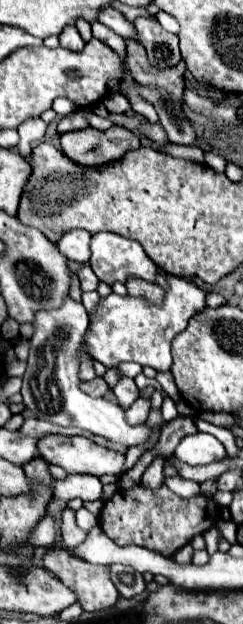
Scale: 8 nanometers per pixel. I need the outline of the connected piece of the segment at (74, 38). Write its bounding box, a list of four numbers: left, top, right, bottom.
[60,27,84,51]

